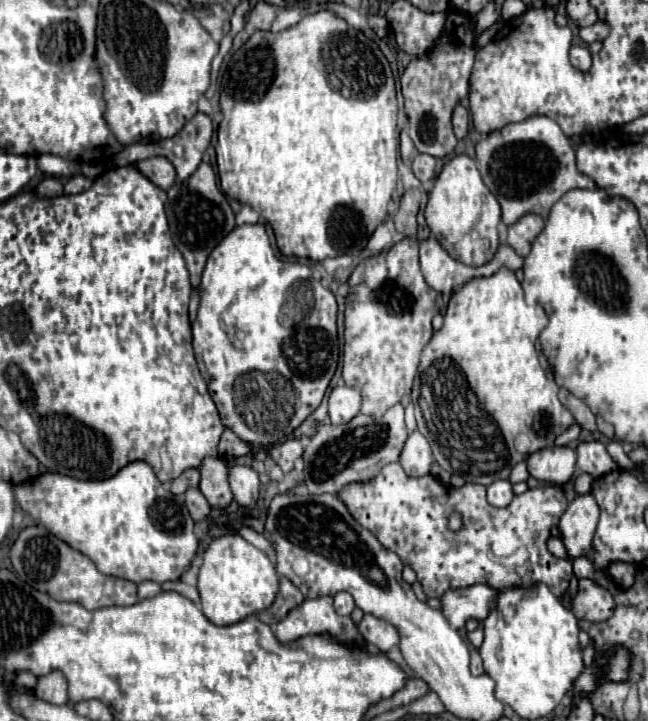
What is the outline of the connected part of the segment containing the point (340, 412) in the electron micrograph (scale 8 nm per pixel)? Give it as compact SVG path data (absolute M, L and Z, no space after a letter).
M336 386L328 398L332 424L348 424L360 412L360 392L350 386Z

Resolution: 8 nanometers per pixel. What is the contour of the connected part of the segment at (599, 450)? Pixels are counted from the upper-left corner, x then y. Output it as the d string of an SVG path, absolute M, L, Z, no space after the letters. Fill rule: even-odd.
M580 442L576 454L578 454L578 468L582 472L588 472L590 476L598 478L616 468L602 442Z

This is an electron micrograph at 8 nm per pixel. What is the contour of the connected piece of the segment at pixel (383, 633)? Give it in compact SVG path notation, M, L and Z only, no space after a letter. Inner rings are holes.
M364 614L362 622L360 622L360 634L366 638L368 644L376 646L382 652L388 652L392 646L396 646L400 642L396 628L390 622L380 620L372 614Z

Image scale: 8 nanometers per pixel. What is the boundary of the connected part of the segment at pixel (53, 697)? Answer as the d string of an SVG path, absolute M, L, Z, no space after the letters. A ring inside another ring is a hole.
M50 672L46 676L38 678L38 684L34 688L36 698L50 702L50 704L66 704L68 696L66 696L66 680L60 672Z

